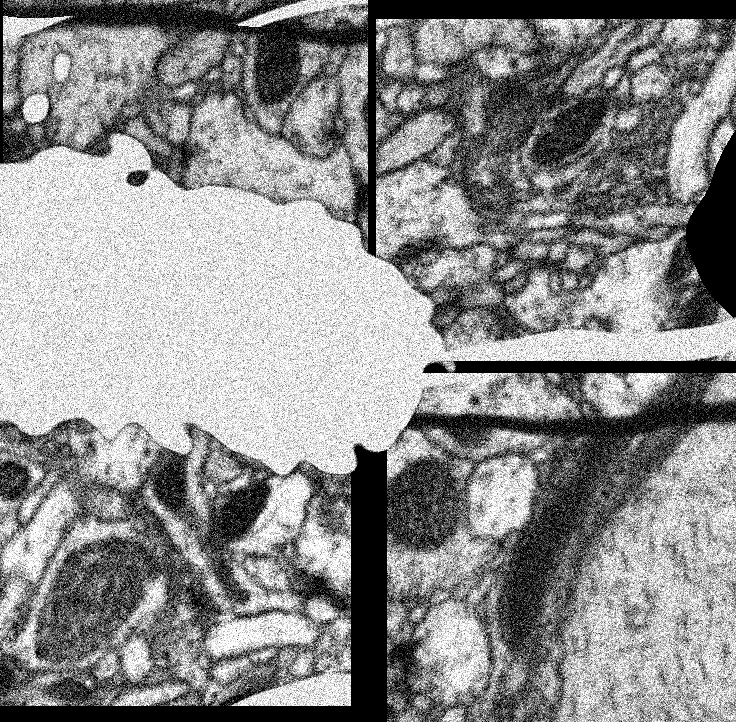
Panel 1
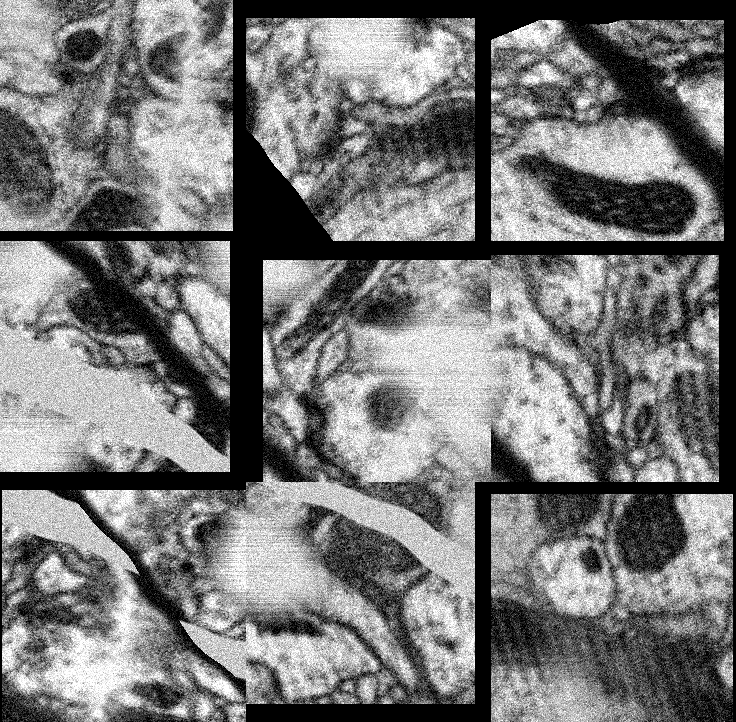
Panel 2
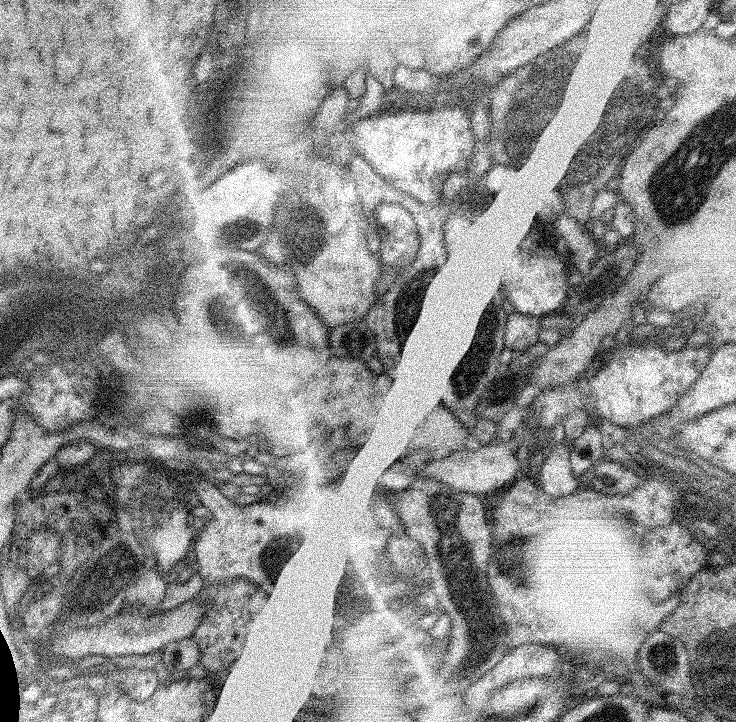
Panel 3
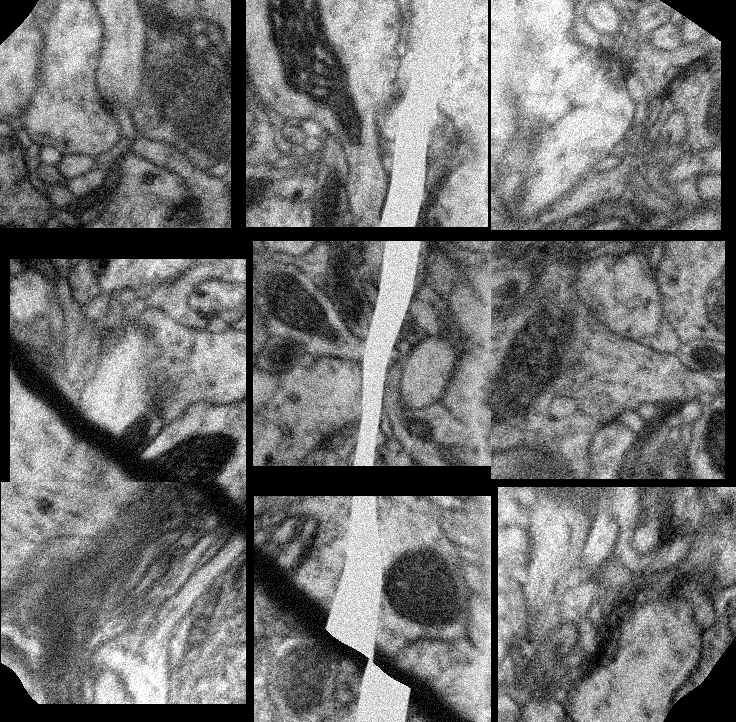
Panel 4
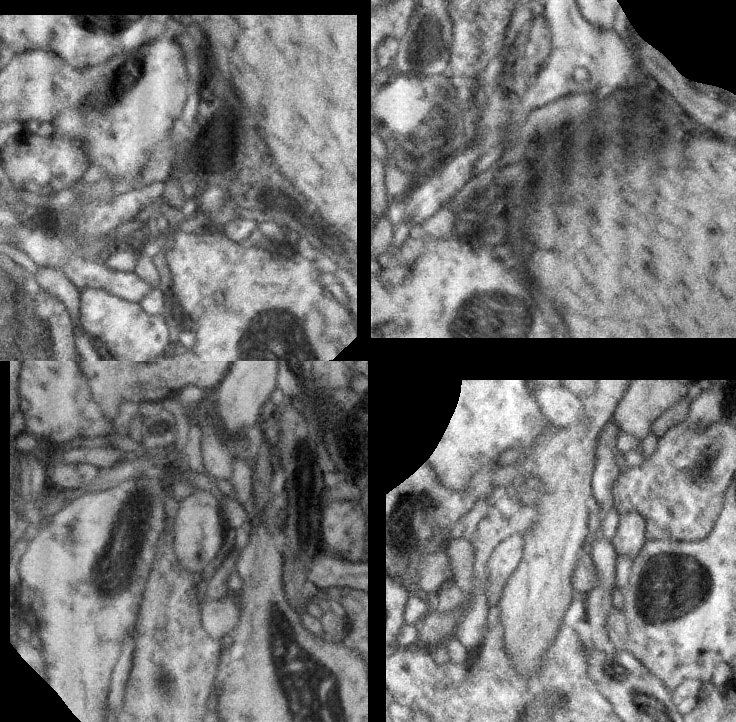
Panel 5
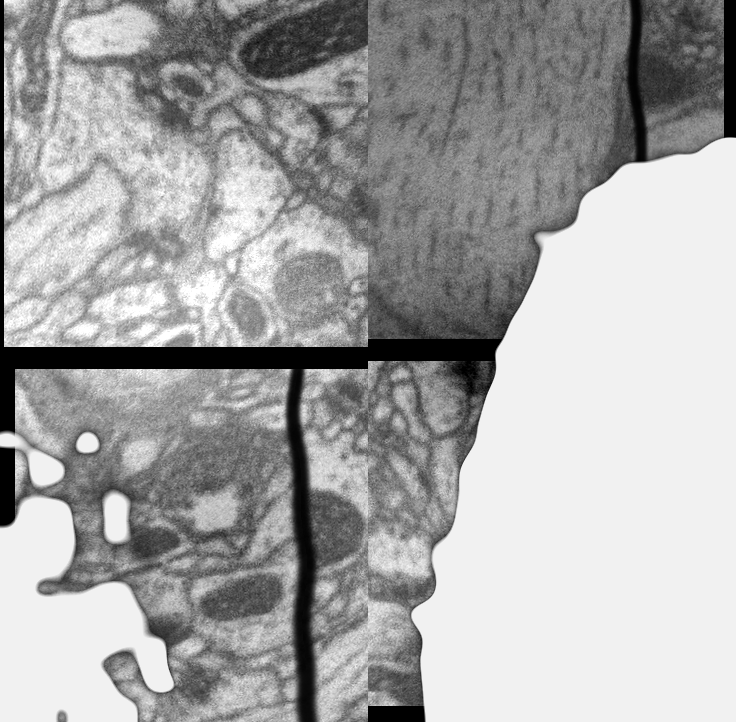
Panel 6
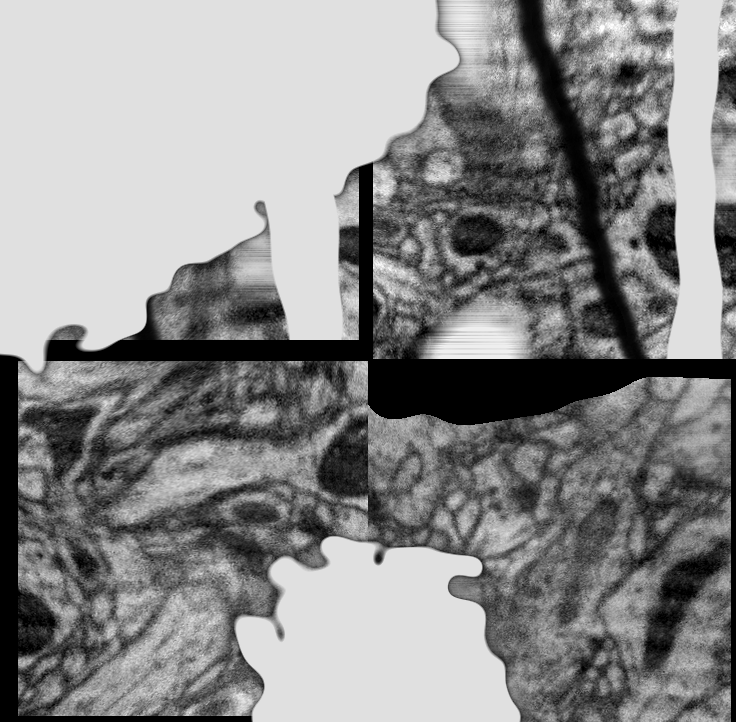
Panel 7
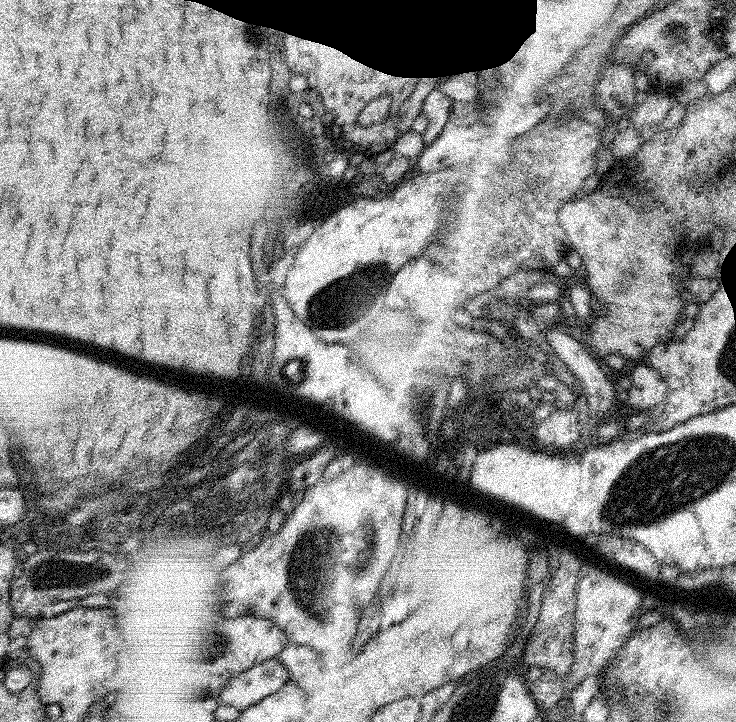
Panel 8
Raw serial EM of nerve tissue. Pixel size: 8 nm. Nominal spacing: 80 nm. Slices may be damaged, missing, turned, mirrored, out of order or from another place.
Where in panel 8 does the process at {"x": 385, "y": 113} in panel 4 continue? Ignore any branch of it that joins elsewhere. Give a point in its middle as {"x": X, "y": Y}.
{"x": 649, "y": 387}

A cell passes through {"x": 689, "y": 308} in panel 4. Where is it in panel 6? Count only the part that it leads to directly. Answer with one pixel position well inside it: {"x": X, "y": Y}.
{"x": 305, "y": 263}

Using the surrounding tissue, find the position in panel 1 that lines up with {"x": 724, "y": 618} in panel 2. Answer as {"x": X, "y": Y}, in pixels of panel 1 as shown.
{"x": 562, "y": 402}

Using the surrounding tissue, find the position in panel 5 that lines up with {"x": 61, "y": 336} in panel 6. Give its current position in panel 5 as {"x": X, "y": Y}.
{"x": 464, "y": 571}

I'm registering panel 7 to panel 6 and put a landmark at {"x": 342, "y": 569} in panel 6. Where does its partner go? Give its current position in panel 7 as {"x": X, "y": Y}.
{"x": 36, "y": 659}

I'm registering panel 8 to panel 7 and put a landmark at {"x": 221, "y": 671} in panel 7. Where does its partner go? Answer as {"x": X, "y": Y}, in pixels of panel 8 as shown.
{"x": 488, "y": 672}

